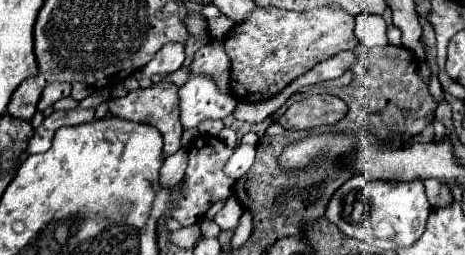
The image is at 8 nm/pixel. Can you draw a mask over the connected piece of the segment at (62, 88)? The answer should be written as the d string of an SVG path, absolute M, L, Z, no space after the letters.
M54 82L54 84L48 84L46 86L46 94L40 98L38 102L38 110L44 112L48 106L52 106L56 100L64 98L64 96L70 96L70 84L68 82Z

